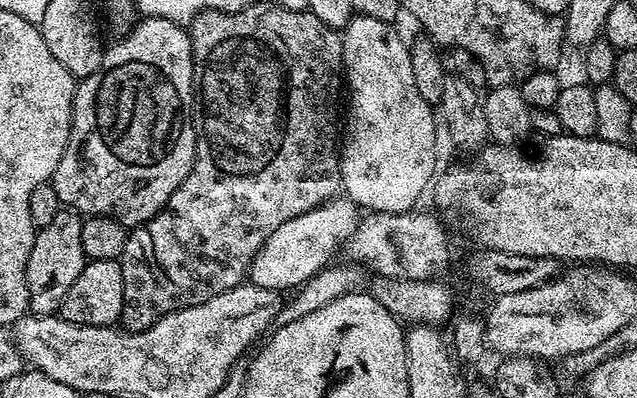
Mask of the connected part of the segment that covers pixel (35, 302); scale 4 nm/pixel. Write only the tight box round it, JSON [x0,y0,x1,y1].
[27,210,85,316]

